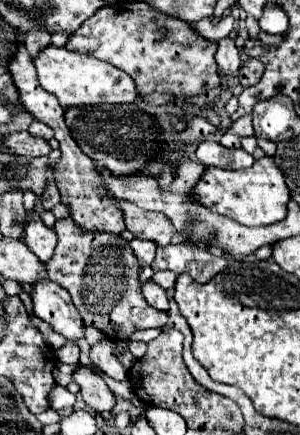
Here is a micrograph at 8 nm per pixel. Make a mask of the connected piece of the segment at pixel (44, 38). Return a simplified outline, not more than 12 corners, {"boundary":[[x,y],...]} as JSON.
{"boundary":[[30,29],[24,43],[30,55],[50,45],[46,29]]}

